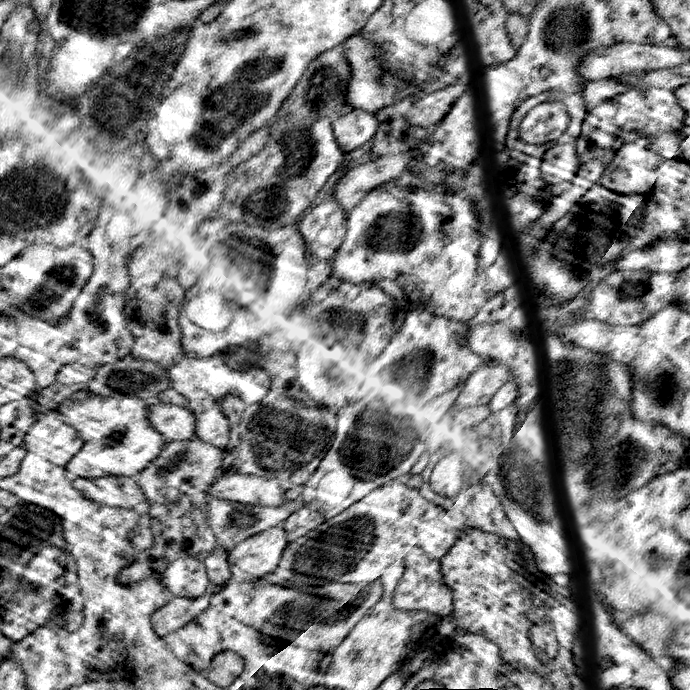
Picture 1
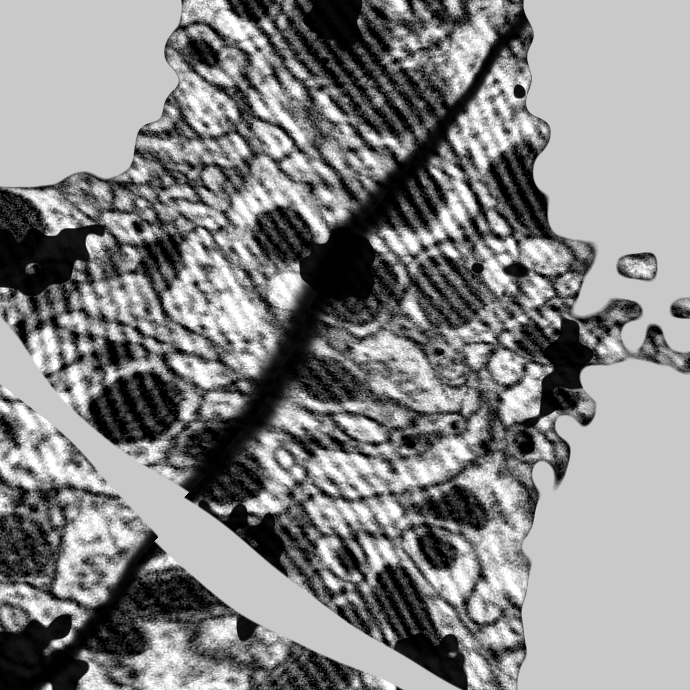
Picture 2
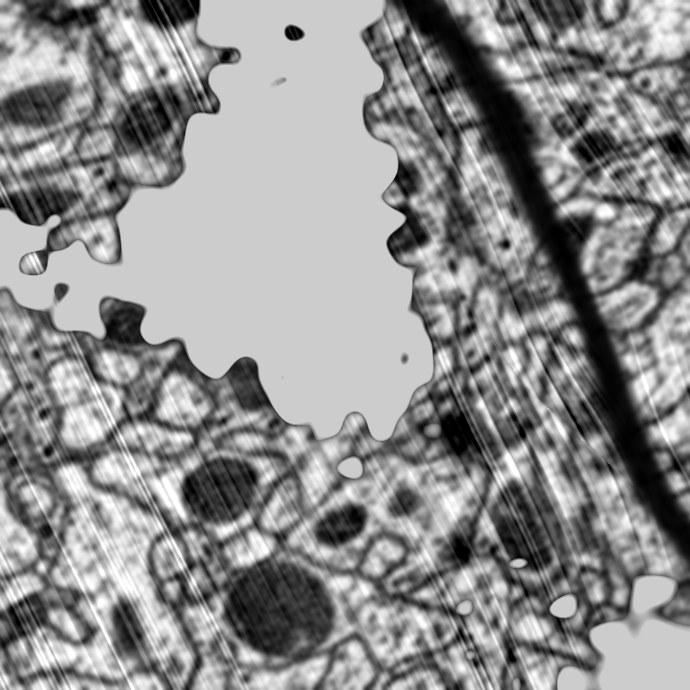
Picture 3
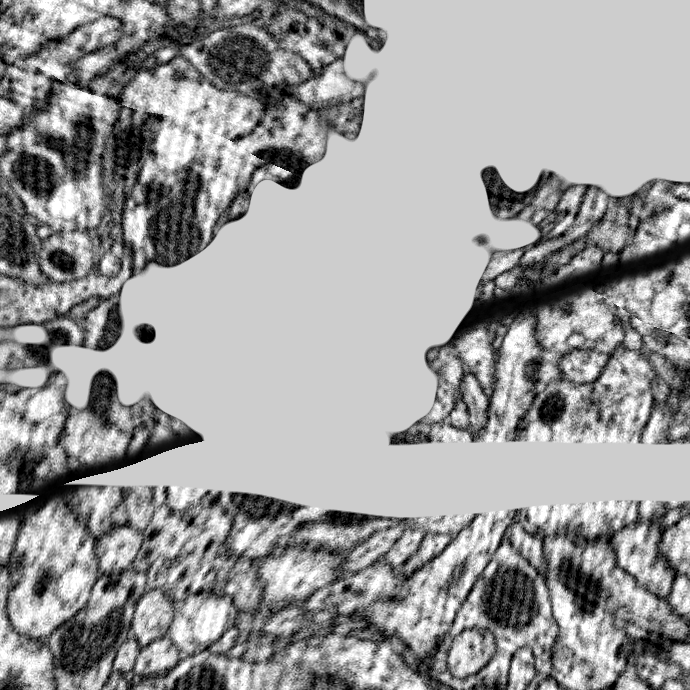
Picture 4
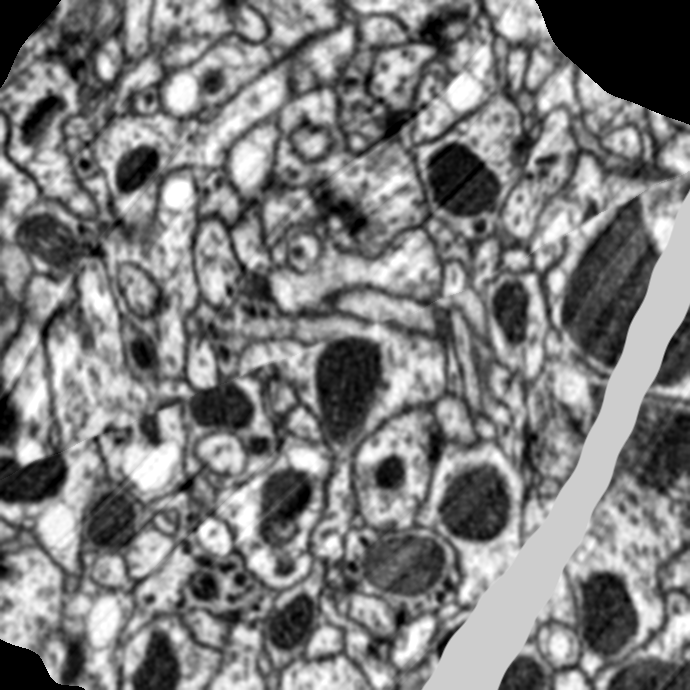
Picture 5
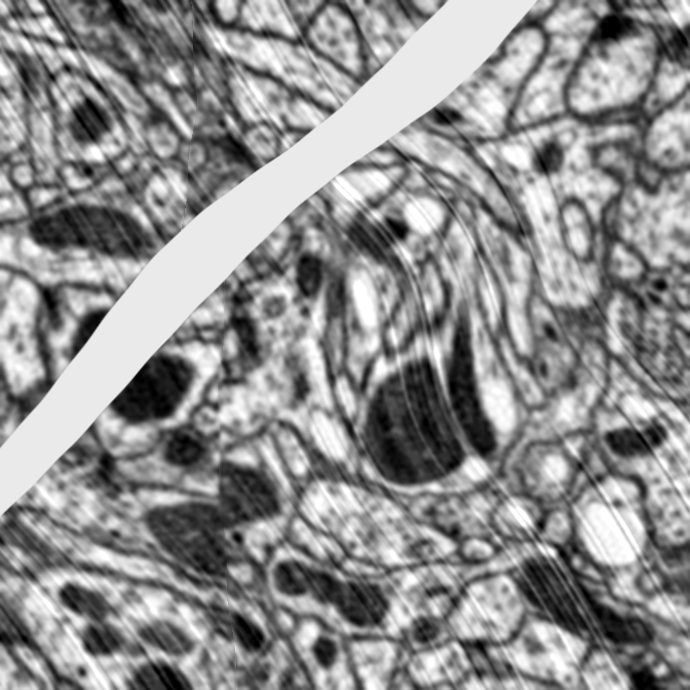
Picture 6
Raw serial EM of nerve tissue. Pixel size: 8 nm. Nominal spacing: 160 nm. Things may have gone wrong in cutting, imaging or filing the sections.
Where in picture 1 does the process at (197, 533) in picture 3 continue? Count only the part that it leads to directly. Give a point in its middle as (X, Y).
(175, 487)

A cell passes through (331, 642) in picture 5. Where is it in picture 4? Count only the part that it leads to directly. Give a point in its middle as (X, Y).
(118, 549)

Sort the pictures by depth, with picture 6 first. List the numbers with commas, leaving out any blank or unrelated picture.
6, 4, 2, 1, 5, 3

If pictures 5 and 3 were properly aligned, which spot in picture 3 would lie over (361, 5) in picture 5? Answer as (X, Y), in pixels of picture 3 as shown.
(684, 55)

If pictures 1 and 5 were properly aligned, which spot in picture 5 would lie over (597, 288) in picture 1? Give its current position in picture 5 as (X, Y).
(504, 233)

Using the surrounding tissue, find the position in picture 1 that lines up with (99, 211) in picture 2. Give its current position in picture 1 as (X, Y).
(526, 123)

